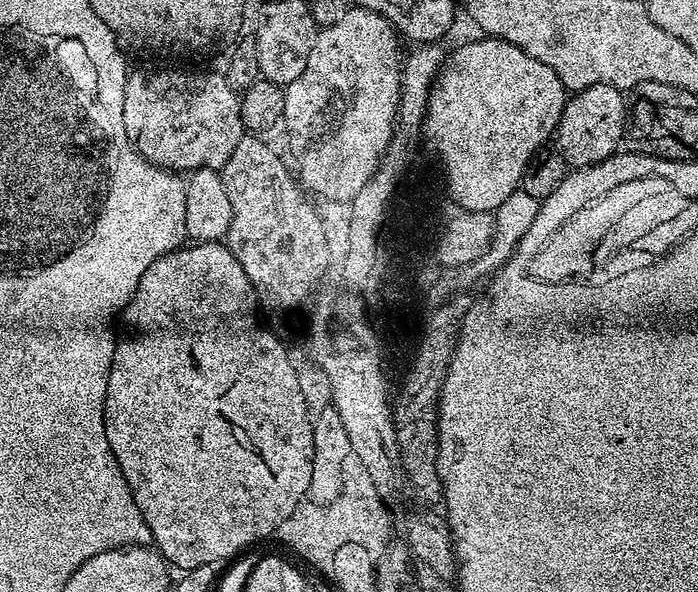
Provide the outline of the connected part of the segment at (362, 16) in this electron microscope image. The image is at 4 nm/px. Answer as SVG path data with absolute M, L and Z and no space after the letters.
M349 7L341 20L334 22L334 26L317 31L305 70L284 88L282 124L296 151L292 158L295 171L308 180L313 188L338 200L354 199L358 190L362 190L362 186L366 186L366 182L370 182L376 173L376 158L384 148L393 109L400 101L402 51L396 45L396 40L396 29L389 20L382 18L382 14Z

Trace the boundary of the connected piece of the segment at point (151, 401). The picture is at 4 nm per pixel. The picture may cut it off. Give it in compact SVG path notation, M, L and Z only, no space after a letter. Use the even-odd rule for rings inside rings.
M192 242L158 258L158 262L154 262L146 270L146 274L142 274L136 293L122 313L124 333L119 333L116 341L110 378L106 382L106 438L110 442L114 458L118 458L118 466L122 466L122 474L130 486L130 494L134 494L134 502L138 502L138 510L142 510L146 526L150 526L155 547L176 570L207 564L216 566L220 564L219 560L231 561L245 550L251 549L255 540L270 537L269 529L284 520L289 509L296 503L296 497L306 494L306 488L310 485L314 458L314 420L306 412L306 404L301 403L297 375L295 368L291 366L291 354L285 341L260 325L260 316L256 310L258 311L258 297L254 286L250 278L246 278L242 262L234 258L227 243Z

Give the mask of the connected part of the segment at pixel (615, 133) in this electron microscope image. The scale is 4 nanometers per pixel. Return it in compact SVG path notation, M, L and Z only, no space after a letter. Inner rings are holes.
M609 84L590 86L581 92L571 93L565 99L564 109L560 115L560 121L554 133L555 147L564 156L564 160L572 168L585 168L594 166L606 158L610 158L615 152L621 151L622 141L626 136L626 96L621 89Z

